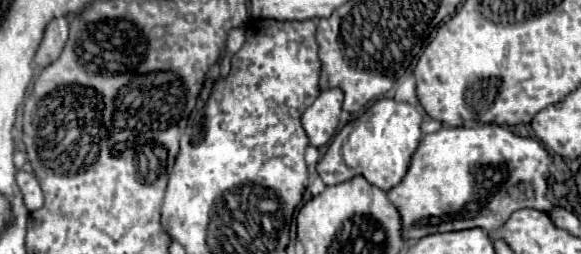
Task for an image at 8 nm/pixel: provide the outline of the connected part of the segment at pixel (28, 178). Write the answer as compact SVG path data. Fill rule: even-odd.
M19 171L17 173L17 185L23 193L23 199L25 199L25 207L29 211L35 211L35 209L41 209L43 207L43 191L39 187L39 181L33 173L27 173L27 171Z

